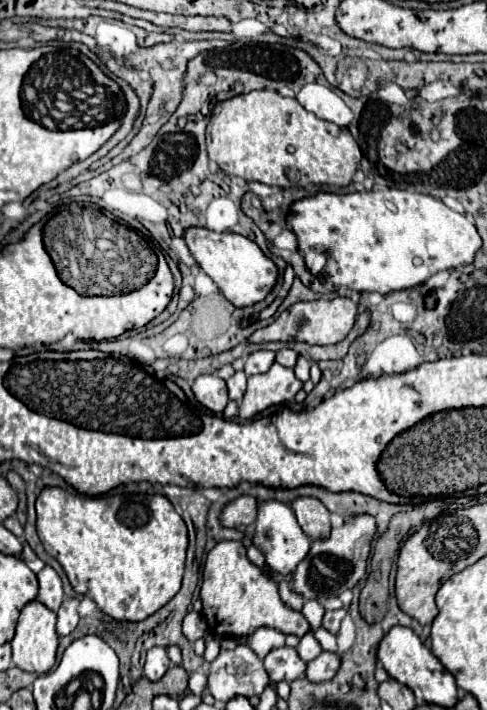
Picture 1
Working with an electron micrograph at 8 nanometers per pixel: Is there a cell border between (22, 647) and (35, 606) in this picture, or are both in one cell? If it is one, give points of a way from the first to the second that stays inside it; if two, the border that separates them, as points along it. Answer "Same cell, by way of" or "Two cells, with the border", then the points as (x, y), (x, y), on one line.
Same cell, by way of (32, 628)

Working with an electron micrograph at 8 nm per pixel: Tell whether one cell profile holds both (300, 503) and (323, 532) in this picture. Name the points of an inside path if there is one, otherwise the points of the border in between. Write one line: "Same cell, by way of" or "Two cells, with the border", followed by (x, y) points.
Same cell, by way of (315, 516)

